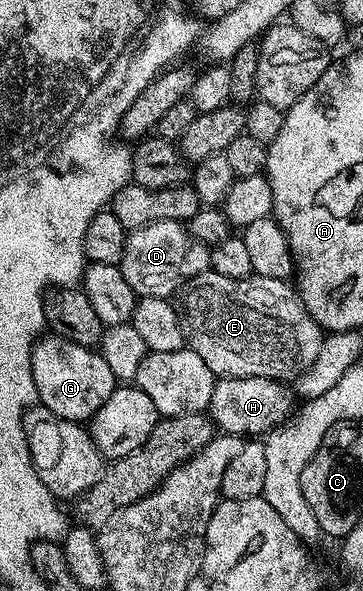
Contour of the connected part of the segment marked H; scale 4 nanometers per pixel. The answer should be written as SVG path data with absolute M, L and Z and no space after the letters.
M266 377L217 378L214 393L210 393L207 414L223 434L241 437L264 437L268 432L293 418L294 391L278 379Z

